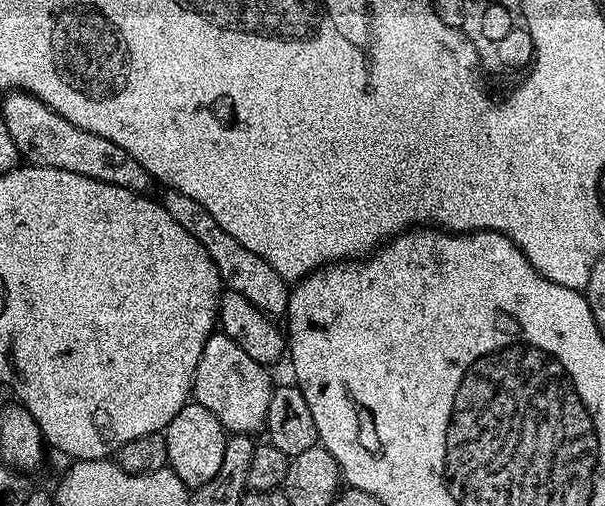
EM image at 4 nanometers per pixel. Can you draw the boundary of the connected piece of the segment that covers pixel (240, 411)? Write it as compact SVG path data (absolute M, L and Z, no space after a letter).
M214 332L203 348L203 356L199 356L199 364L193 377L192 397L203 408L215 412L215 416L224 424L230 435L256 435L264 431L267 420L267 408L271 408L271 396L275 382L269 379L270 371L261 366L235 340L226 334Z

